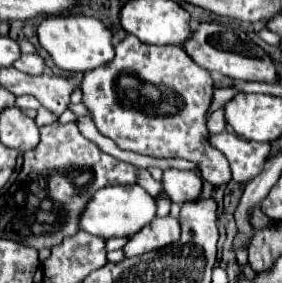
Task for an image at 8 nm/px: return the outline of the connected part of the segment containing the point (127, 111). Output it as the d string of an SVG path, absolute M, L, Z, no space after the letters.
M127 35L113 49L115 57L105 65L95 67L95 71L85 73L81 83L83 105L91 111L91 119L97 131L113 139L115 145L125 151L135 151L151 157L179 157L193 161L205 181L213 185L227 185L231 179L227 157L209 143L211 131L207 129L207 119L215 91L211 73L195 65L193 59L179 45L147 45L133 35Z

